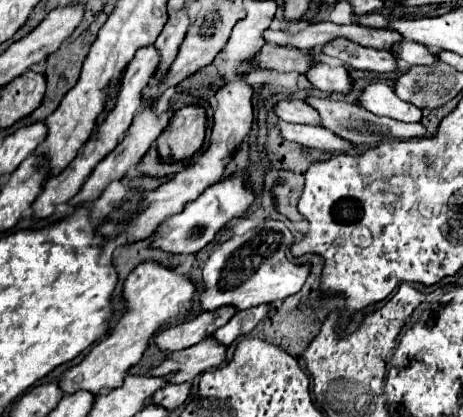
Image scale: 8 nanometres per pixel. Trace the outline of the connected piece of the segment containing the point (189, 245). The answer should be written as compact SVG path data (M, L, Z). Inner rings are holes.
M228 177L220 183L210 185L198 199L194 199L192 203L186 203L186 207L168 217L164 223L160 223L160 227L156 229L154 237L152 237L152 247L164 251L166 255L190 255L190 253L198 253L202 247L206 247L214 235L218 233L218 229L228 223L230 219L240 217L254 201L252 191L244 185L244 179L238 177Z

